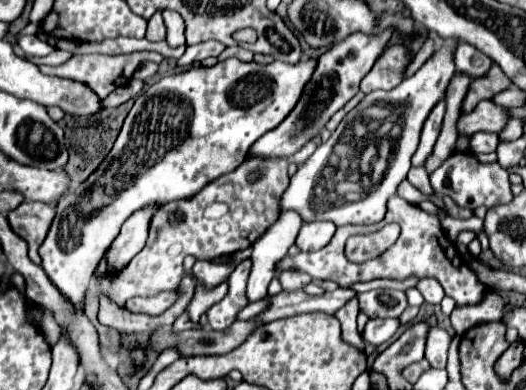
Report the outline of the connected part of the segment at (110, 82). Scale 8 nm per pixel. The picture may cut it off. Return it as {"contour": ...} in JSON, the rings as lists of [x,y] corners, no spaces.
{"contour":[[[141,51],[131,55],[73,55],[63,65],[47,67],[41,65],[43,73],[67,77],[85,83],[99,99],[105,99],[121,81],[125,67],[131,63],[131,77],[143,61],[161,63],[163,55],[155,51]]]}

